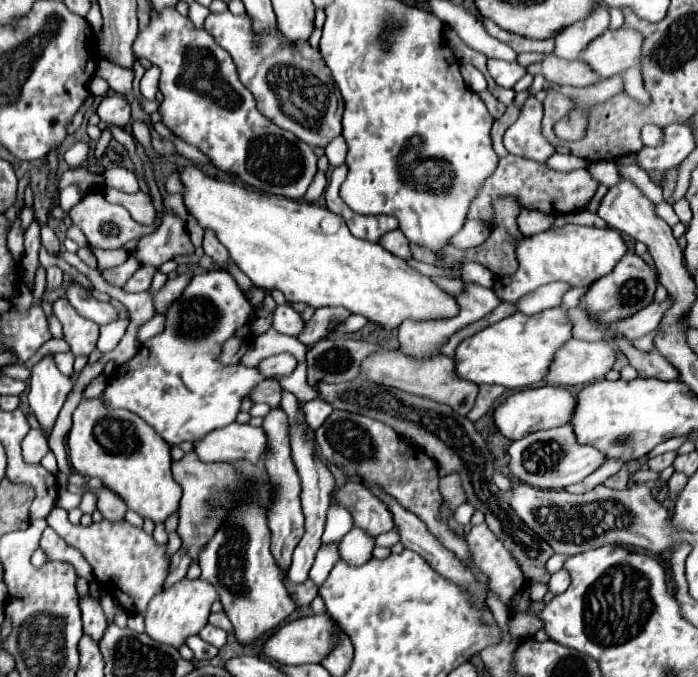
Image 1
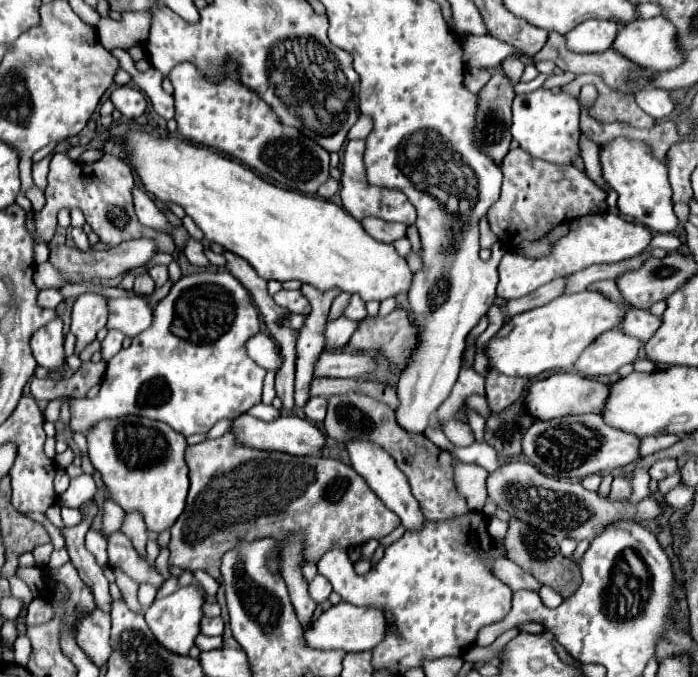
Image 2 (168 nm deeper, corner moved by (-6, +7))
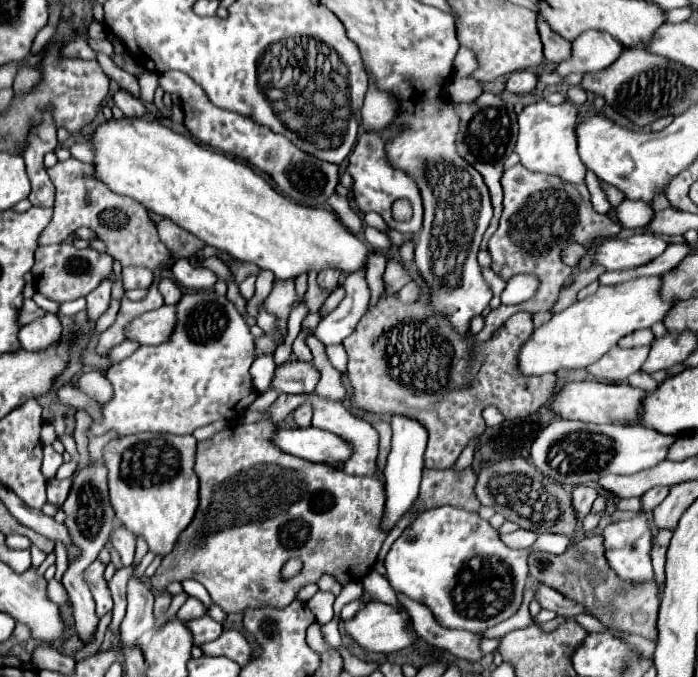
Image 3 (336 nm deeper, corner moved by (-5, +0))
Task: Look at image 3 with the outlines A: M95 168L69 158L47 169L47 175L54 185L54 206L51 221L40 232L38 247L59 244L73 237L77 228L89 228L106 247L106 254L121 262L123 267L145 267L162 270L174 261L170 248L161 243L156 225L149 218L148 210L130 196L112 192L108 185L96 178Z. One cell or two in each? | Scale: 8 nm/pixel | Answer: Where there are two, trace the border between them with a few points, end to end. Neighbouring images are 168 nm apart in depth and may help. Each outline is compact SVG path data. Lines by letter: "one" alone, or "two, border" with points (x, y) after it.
A: one

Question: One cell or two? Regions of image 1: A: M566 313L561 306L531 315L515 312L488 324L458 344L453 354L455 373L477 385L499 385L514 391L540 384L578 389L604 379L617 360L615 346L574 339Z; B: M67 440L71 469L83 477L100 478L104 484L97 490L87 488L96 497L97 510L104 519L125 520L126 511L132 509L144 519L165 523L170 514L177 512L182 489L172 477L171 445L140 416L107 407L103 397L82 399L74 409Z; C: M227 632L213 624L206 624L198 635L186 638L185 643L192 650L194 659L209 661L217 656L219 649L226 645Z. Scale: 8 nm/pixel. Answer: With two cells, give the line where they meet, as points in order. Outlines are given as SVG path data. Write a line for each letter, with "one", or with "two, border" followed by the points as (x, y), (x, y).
A: two, border (571, 336), (553, 354), (547, 370), (542, 376), (542, 383)
B: two, border (104, 485), (112, 489), (128, 509)
C: two, border (196, 635), (199, 635), (218, 649)

